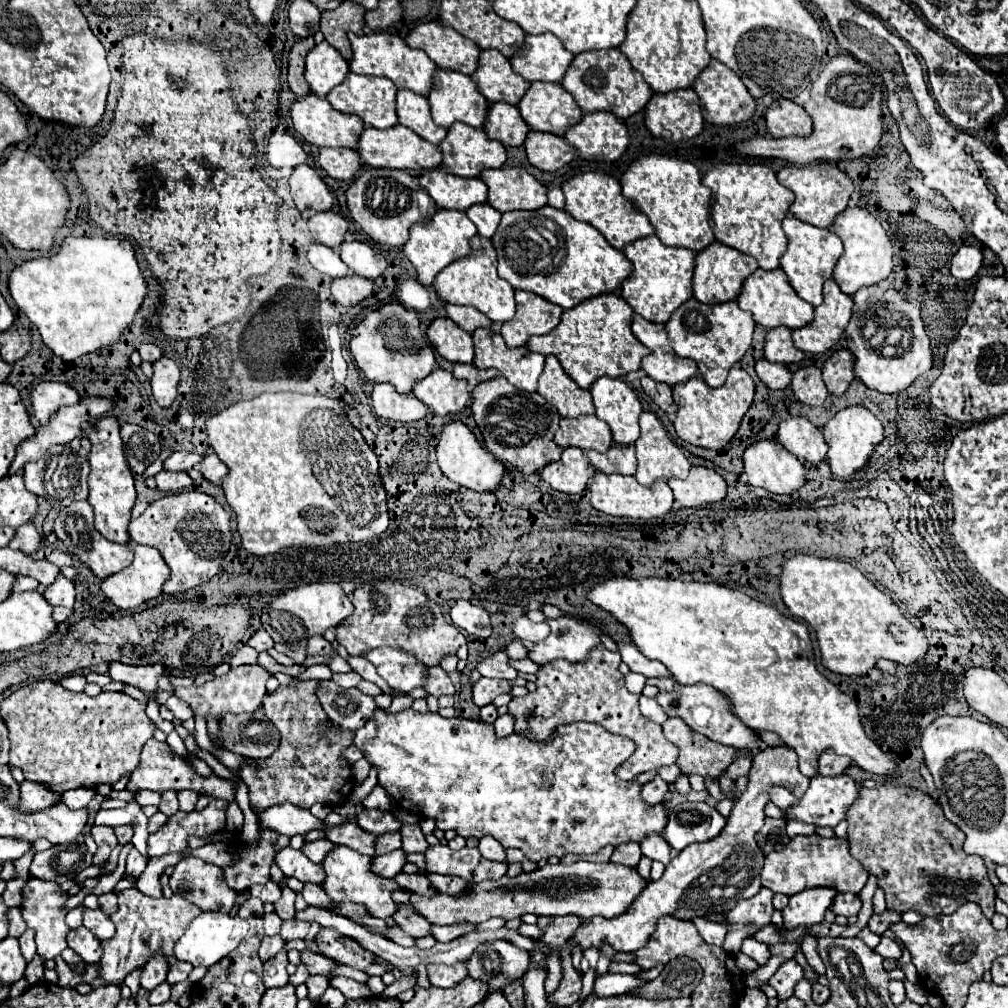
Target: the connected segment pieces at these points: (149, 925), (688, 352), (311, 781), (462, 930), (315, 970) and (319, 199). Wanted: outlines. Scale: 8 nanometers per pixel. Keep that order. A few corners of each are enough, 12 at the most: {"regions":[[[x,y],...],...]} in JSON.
{"regions":[[[117,894],[97,978],[119,984],[175,942],[201,910],[180,894]],[[691,298],[665,328],[711,388],[749,350],[755,320],[737,302]],[[319,680],[263,698],[279,748],[245,760],[251,810],[341,804],[353,732],[327,726]],[[471,924],[433,926],[437,942],[455,940],[471,932]],[[311,950],[301,952],[301,962],[309,974],[329,978],[333,960]],[[307,164],[295,166],[291,196],[299,210],[329,210],[333,196]]]}

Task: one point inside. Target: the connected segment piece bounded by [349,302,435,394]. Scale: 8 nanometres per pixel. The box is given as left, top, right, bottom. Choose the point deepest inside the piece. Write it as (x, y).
(378, 362)

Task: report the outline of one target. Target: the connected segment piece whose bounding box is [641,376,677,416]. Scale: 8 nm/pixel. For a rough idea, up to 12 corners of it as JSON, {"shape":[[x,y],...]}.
{"shape":[[641,378],[645,394],[669,416],[677,412],[671,386]]}

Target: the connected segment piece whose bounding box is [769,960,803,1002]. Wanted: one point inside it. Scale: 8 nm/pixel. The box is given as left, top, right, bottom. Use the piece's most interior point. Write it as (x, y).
(790, 973)

